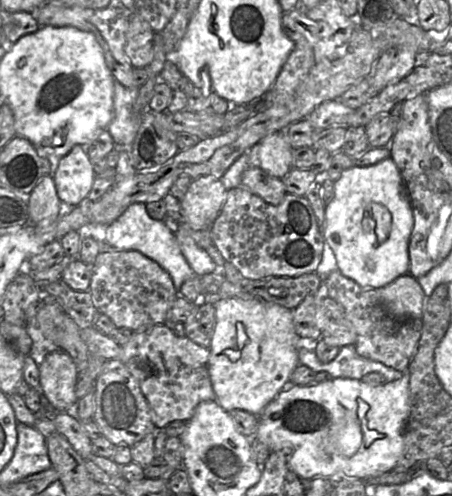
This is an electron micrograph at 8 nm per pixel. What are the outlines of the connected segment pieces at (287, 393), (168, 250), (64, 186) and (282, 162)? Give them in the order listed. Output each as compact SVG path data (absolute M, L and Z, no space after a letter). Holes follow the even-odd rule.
M403 375L394 381L372 386L358 379L349 378L332 378L326 382L317 385L298 386L290 381L284 384L283 389L278 393L276 398L271 401L261 413L257 416L259 425L258 430L253 438L265 444L271 452L280 452L285 458L289 469L294 472L300 479L312 480L315 477L348 477L367 480L371 477L390 472L396 466L403 448L403 432L409 415L409 375ZM358 401L364 401L369 409L365 419L359 419L357 415Z
M131 204L113 223L101 230L92 230L98 237L103 248L115 250L132 250L140 252L155 261L171 277L174 287L178 291L182 284L195 275L194 271L183 256L175 233L178 223L167 216L164 220L151 218L146 210L146 204Z
M75 145L60 159L53 180L65 208L75 207L86 200L95 175L85 145Z
M281 133L270 134L249 150L250 166L259 166L269 175L282 180L293 168L292 149Z

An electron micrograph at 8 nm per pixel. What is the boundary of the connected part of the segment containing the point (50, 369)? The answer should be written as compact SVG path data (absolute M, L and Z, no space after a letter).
M62 350L50 352L38 368L40 385L57 412L74 410L78 369L70 355Z

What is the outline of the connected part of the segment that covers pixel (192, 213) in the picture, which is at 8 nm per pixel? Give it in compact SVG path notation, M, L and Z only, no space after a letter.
M201 176L193 179L181 201L183 221L193 230L210 229L226 199L227 189L220 179L213 176Z

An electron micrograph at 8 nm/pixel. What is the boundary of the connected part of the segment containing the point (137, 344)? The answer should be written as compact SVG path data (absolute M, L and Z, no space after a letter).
M158 324L133 332L129 341L122 346L119 360L138 379L156 431L173 421L189 421L200 402L215 400L216 396L208 373L209 355L209 348L194 343L187 336L176 336L165 324Z

